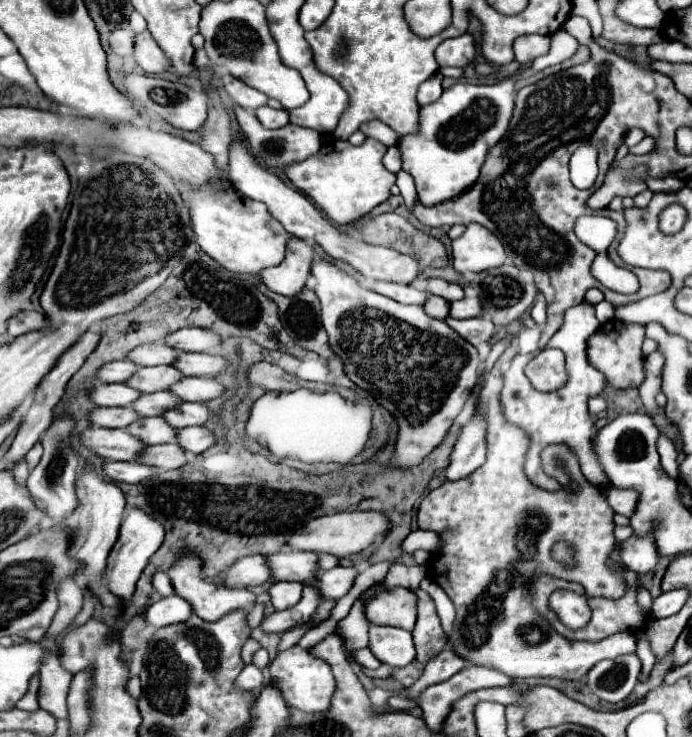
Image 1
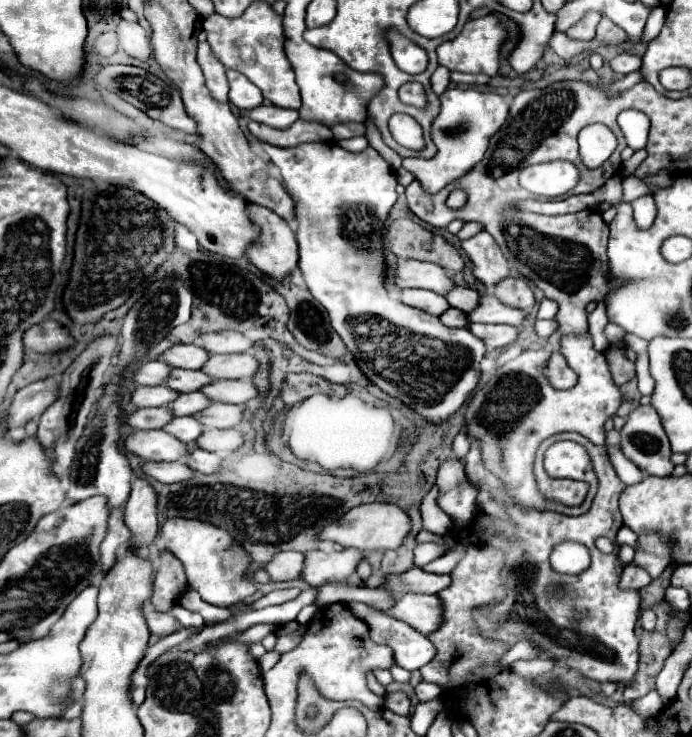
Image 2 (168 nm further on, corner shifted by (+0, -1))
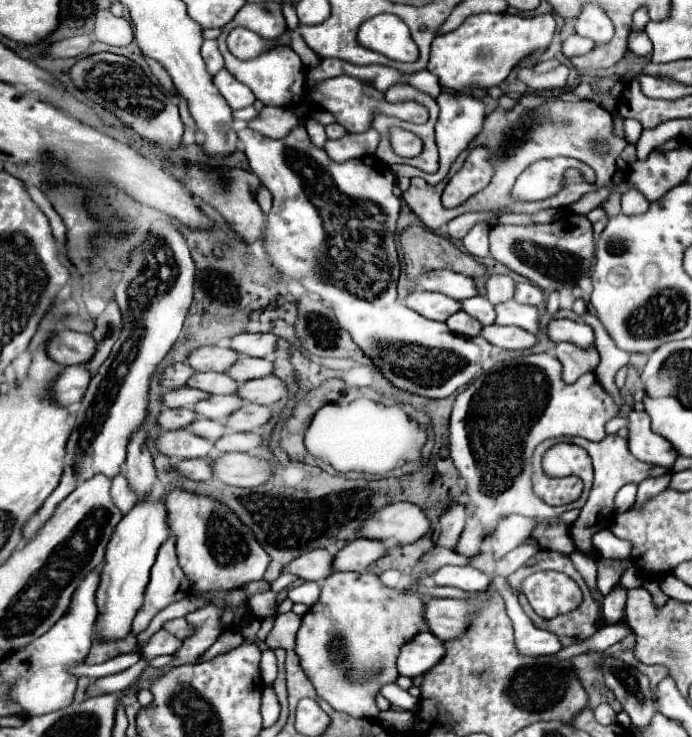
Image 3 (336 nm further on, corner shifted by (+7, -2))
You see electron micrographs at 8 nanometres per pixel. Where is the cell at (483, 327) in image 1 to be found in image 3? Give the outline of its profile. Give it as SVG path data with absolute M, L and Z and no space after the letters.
M498 324L484 326L482 336L494 346L504 350L526 350L538 342L534 334L528 334L526 330L520 330L518 326L498 326Z

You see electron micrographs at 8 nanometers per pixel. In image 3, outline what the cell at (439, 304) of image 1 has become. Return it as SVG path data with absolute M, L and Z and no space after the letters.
M456 312L456 314L452 314L452 316L446 320L446 324L448 324L448 328L450 328L454 334L468 336L468 338L478 336L478 334L482 332L482 328L484 328L476 318L472 318L472 316L466 314L466 312Z

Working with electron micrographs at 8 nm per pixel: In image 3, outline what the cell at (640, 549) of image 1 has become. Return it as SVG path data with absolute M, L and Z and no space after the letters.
M616 586L606 598L604 598L604 624L618 624L624 618L624 606L626 606L626 588Z

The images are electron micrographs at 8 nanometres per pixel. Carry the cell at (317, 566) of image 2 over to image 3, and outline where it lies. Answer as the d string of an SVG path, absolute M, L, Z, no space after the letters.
M358 538L346 544L346 548L336 552L334 558L334 570L336 572L364 572L368 566L376 564L384 554L388 554L390 544L372 540L372 538Z

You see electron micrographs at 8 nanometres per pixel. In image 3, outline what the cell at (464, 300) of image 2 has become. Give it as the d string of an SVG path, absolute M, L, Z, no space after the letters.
M474 296L468 300L462 300L462 306L464 306L464 312L468 312L476 320L484 322L484 326L494 324L494 320L496 320L496 310L484 296Z

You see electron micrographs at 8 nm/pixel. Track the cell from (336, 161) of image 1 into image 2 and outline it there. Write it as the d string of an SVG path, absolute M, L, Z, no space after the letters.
M327 141L301 143L293 149L263 145L263 149L273 165L277 165L285 189L297 201L295 215L299 221L299 271L311 295L327 309L331 327L343 339L357 367L373 385L417 411L429 423L439 425L447 421L477 387L479 361L483 359L485 343L473 337L467 329L445 327L439 317L415 307L407 307L387 295L383 287L383 223L393 203L397 201L395 171L381 159L381 155L373 147L351 153L337 143Z

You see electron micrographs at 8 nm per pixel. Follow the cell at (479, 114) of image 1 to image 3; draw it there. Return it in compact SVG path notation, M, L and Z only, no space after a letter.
M442 92L438 98L436 98L438 106L440 106L440 116L438 116L438 122L436 122L436 144L438 144L438 150L440 150L440 168L438 172L434 174L426 174L414 166L406 166L406 164L396 164L396 166L390 166L392 172L396 176L406 176L406 178L424 178L428 184L438 184L446 178L448 170L450 170L450 164L460 156L462 150L468 148L468 144L474 140L474 136L482 130L482 122L484 122L484 116L486 116L486 106L472 98L472 96L456 96L456 94L448 94L448 92Z

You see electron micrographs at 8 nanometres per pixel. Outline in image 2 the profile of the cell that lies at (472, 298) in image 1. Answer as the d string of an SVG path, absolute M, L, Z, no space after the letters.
M483 295L479 299L479 305L467 313L469 321L481 321L481 323L507 323L507 325L521 325L527 311L513 309L497 301L493 295Z

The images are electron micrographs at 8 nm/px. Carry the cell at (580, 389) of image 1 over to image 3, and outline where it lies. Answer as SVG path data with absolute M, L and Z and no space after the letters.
M528 354L528 356L518 356L512 358L510 362L498 366L494 372L484 374L470 382L454 402L454 414L450 418L450 454L460 470L460 476L464 476L464 506L468 510L468 520L464 526L464 532L460 536L458 554L464 556L476 556L482 552L484 540L496 530L498 520L510 514L522 514L532 520L536 520L534 528L534 538L538 541L540 548L544 550L554 550L560 554L572 554L576 550L568 526L558 526L560 514L572 510L581 509L588 500L592 488L592 462L588 458L588 452L584 452L580 446L574 444L556 444L552 446L542 460L542 466L548 474L552 476L578 476L584 482L584 488L580 498L564 506L548 506L542 502L534 490L532 490L532 454L534 448L544 442L546 438L558 438L558 436L582 436L592 442L600 442L606 436L606 422L618 416L618 406L616 402L606 394L606 390L600 386L594 374L584 374L578 378L574 384L564 384L562 382L562 366L560 362L550 356L550 354Z

